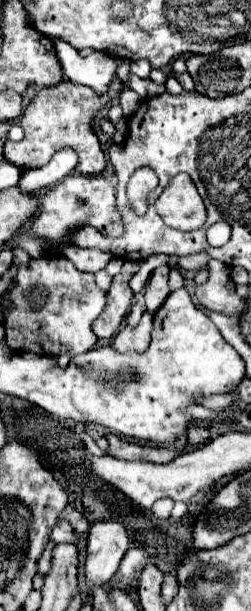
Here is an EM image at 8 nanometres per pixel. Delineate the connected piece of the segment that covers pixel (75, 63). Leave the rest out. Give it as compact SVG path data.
M63 39L55 41L55 51L63 67L63 77L77 85L89 85L91 89L105 93L115 75L115 59L107 53L91 53L83 57L73 45Z

